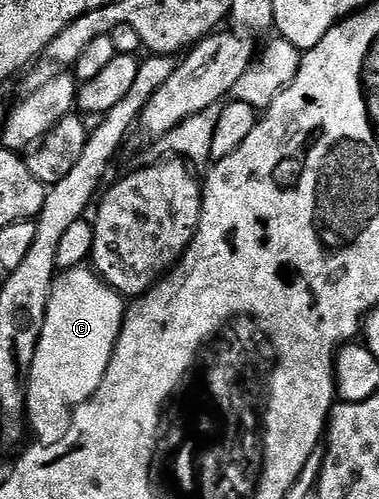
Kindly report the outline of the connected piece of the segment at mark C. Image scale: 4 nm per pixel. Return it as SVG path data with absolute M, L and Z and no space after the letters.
M90 267L60 271L49 288L47 311L42 313L43 333L39 336L39 349L31 360L29 376L29 424L35 427L40 441L54 442L62 437L72 422L73 413L101 386L107 373L119 329L123 327L125 300L110 284L104 282Z

